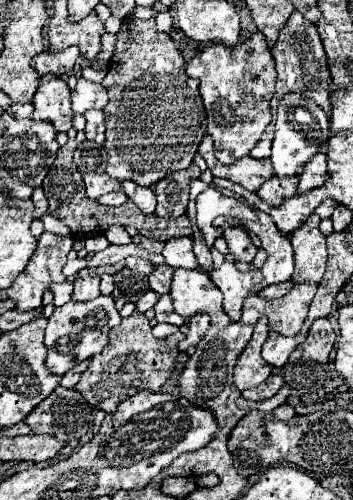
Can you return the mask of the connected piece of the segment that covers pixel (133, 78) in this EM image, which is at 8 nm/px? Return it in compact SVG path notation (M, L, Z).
M126 19L122 23L120 33L116 35L116 51L110 61L108 75L102 81L102 87L108 91L108 105L104 107L106 115L106 143L104 149L108 153L106 173L118 181L130 179L142 187L150 187L158 183L158 179L186 169L196 149L206 135L206 113L198 93L198 81L190 79L184 73L184 59L176 49L174 41L168 33L160 33L156 29L154 19L138 21Z

